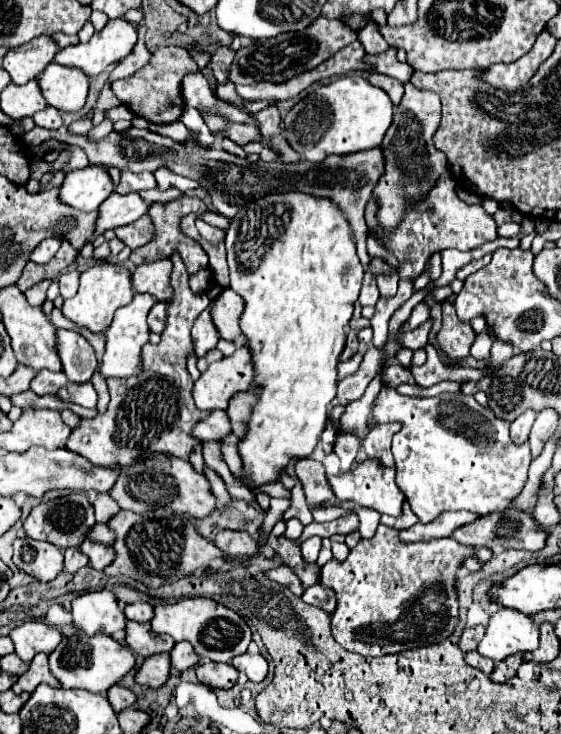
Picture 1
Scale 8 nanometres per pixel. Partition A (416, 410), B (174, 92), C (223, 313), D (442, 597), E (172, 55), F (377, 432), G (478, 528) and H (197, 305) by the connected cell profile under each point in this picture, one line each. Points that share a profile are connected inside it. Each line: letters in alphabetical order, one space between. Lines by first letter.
A
B E
C
D
F
G
H

